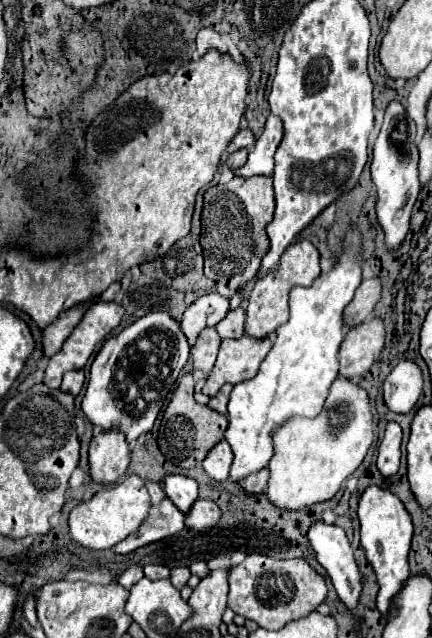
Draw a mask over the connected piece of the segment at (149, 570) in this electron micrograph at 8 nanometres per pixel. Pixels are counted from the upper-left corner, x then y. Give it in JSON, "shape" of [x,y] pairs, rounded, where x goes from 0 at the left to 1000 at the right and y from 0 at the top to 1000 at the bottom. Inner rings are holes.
{"shape":[[[338,886],[333,889],[333,901],[343,908],[389,908],[394,904],[394,892],[380,886]]]}

